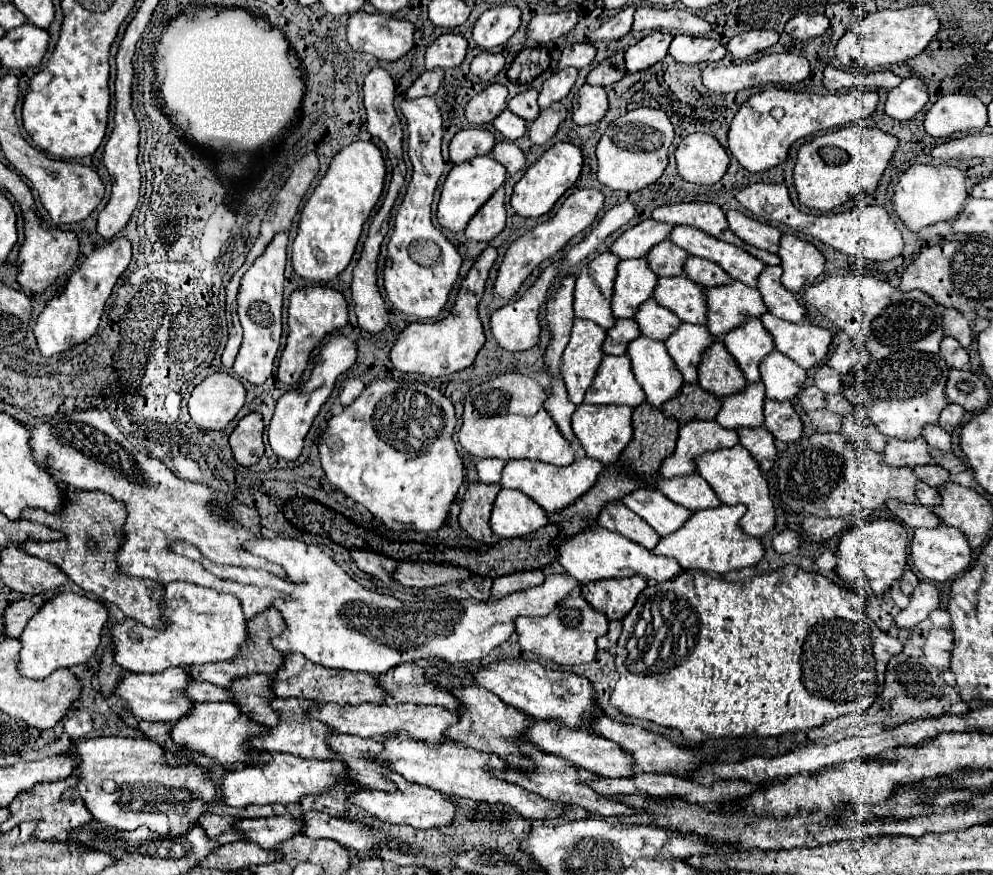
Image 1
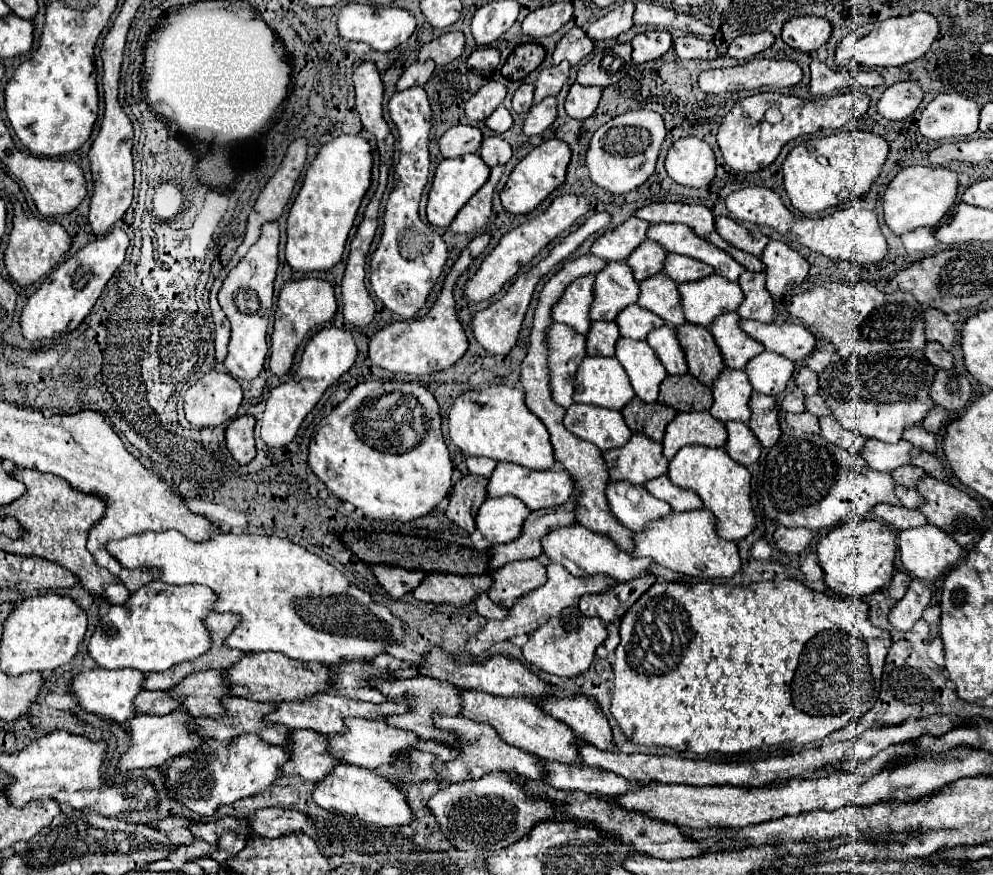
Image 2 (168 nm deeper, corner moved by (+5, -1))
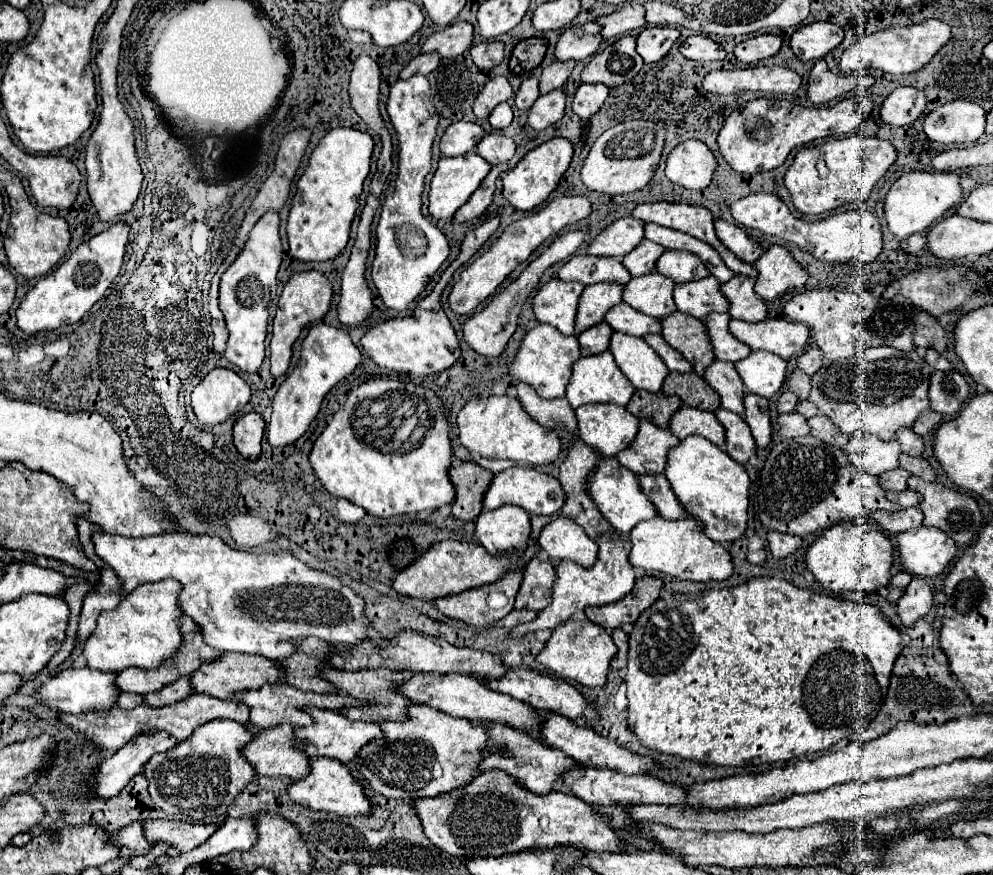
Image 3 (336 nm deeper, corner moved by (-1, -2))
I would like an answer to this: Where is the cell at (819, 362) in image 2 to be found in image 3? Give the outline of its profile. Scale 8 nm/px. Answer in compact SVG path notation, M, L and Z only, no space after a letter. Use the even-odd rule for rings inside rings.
M812 346L812 348L808 348L800 358L798 358L798 368L800 370L804 370L808 376L814 376L818 370L820 370L820 366L822 366L822 354L820 354L820 348L816 348L816 346Z

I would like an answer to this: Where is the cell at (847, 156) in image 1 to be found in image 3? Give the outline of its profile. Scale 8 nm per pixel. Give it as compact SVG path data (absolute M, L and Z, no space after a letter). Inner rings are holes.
M848 136L814 148L802 148L786 170L784 184L792 194L792 204L802 214L824 214L846 202L862 202L870 196L874 184L896 160L896 148L876 136Z

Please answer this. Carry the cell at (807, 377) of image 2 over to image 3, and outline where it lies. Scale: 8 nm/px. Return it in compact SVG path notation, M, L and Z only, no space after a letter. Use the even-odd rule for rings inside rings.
M794 370L792 376L790 376L790 390L800 398L800 400L806 400L808 398L808 392L812 390L812 378L802 372L802 370Z

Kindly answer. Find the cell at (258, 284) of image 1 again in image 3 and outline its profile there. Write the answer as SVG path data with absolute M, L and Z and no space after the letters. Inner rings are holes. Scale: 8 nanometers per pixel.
M266 212L250 232L250 238L234 260L234 264L222 274L220 280L220 310L226 318L230 332L224 358L242 372L258 372L264 360L266 326L270 318L270 288L276 286L276 274L282 262L282 242L278 234L278 214Z

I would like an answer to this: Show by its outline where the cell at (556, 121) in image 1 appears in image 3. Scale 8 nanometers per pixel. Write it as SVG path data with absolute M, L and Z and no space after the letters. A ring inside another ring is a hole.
M552 90L540 96L528 112L528 124L534 130L544 130L556 124L564 116L564 104L566 104L566 96L562 90Z

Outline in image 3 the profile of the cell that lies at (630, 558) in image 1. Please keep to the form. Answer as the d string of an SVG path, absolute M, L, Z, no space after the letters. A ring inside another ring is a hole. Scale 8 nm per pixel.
M558 516L546 524L538 538L542 550L554 560L572 560L584 568L592 568L598 556L598 544L566 516Z

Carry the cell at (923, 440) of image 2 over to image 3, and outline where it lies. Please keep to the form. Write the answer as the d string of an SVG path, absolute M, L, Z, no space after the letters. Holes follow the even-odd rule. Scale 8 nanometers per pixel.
M900 428L896 432L896 440L902 444L902 452L906 452L910 456L920 456L924 452L922 436L916 436L916 432L912 432L912 428Z

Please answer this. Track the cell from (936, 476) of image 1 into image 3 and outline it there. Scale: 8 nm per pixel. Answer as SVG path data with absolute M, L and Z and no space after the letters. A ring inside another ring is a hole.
M904 468L888 470L888 472L880 474L880 484L884 490L906 490L910 476L912 474L908 474Z

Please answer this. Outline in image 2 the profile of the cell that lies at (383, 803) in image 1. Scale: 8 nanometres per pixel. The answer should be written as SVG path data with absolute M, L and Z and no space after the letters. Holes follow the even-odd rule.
M346 763L336 765L334 771L326 775L326 779L316 783L312 791L312 801L330 813L344 815L344 817L358 817L360 821L384 825L384 827L404 825L404 823L410 823L412 819L410 807L406 805L400 789L396 789L388 779L376 775L374 771L346 765Z

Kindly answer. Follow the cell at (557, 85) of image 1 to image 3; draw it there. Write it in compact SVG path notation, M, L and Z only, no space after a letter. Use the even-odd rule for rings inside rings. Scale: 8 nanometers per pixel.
M554 60L550 66L546 66L542 76L540 76L540 92L548 94L556 88L562 88L562 84L568 80L574 64L576 64L574 60L568 60L568 62Z

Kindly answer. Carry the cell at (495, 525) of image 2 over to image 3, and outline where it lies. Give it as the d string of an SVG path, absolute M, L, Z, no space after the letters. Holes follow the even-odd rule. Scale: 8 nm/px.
M520 506L484 510L476 518L476 538L490 554L524 548L530 538L530 514Z

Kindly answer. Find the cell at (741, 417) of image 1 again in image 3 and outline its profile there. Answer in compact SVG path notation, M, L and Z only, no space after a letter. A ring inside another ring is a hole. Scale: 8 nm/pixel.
M716 360L704 374L706 382L720 394L722 398L722 408L738 414L738 416L744 416L744 384L738 376L738 372L734 370L736 366L732 362L720 362Z

